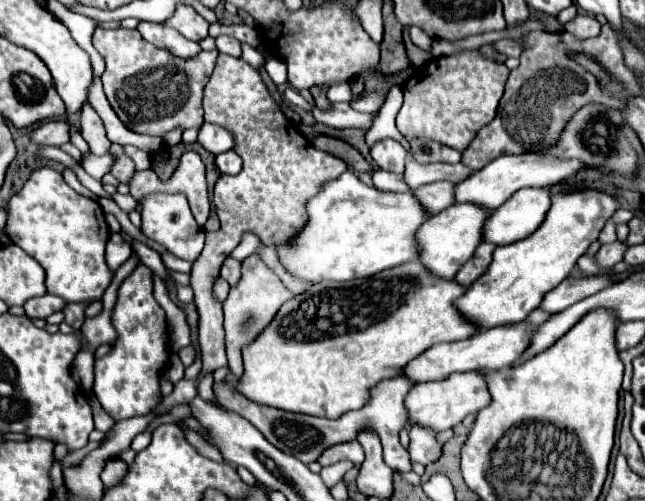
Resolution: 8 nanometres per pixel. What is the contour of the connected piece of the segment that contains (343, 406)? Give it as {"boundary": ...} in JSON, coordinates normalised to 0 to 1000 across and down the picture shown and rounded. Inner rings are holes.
{"boundary":[[[648,517],[611,537],[598,537],[571,557],[487,565],[468,589],[443,601],[403,673],[378,693],[378,749],[372,752],[369,780],[406,808],[524,836],[536,820],[567,808],[580,768],[586,768],[592,756],[623,749],[629,725],[670,689],[722,677],[741,661],[741,653],[704,609],[719,581],[722,573],[710,569],[707,561],[670,549],[657,529],[651,529]]]}

